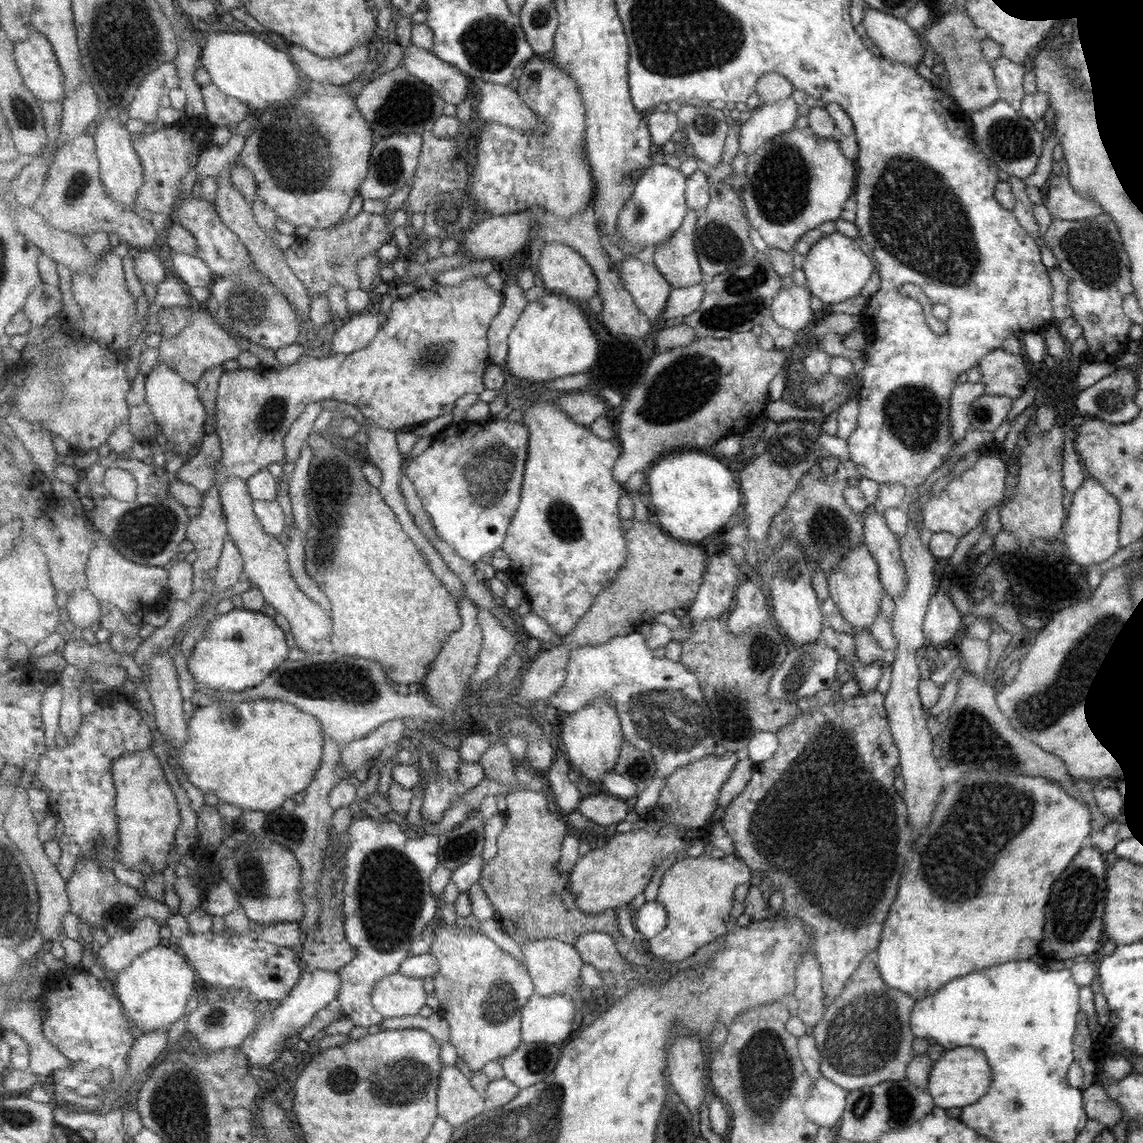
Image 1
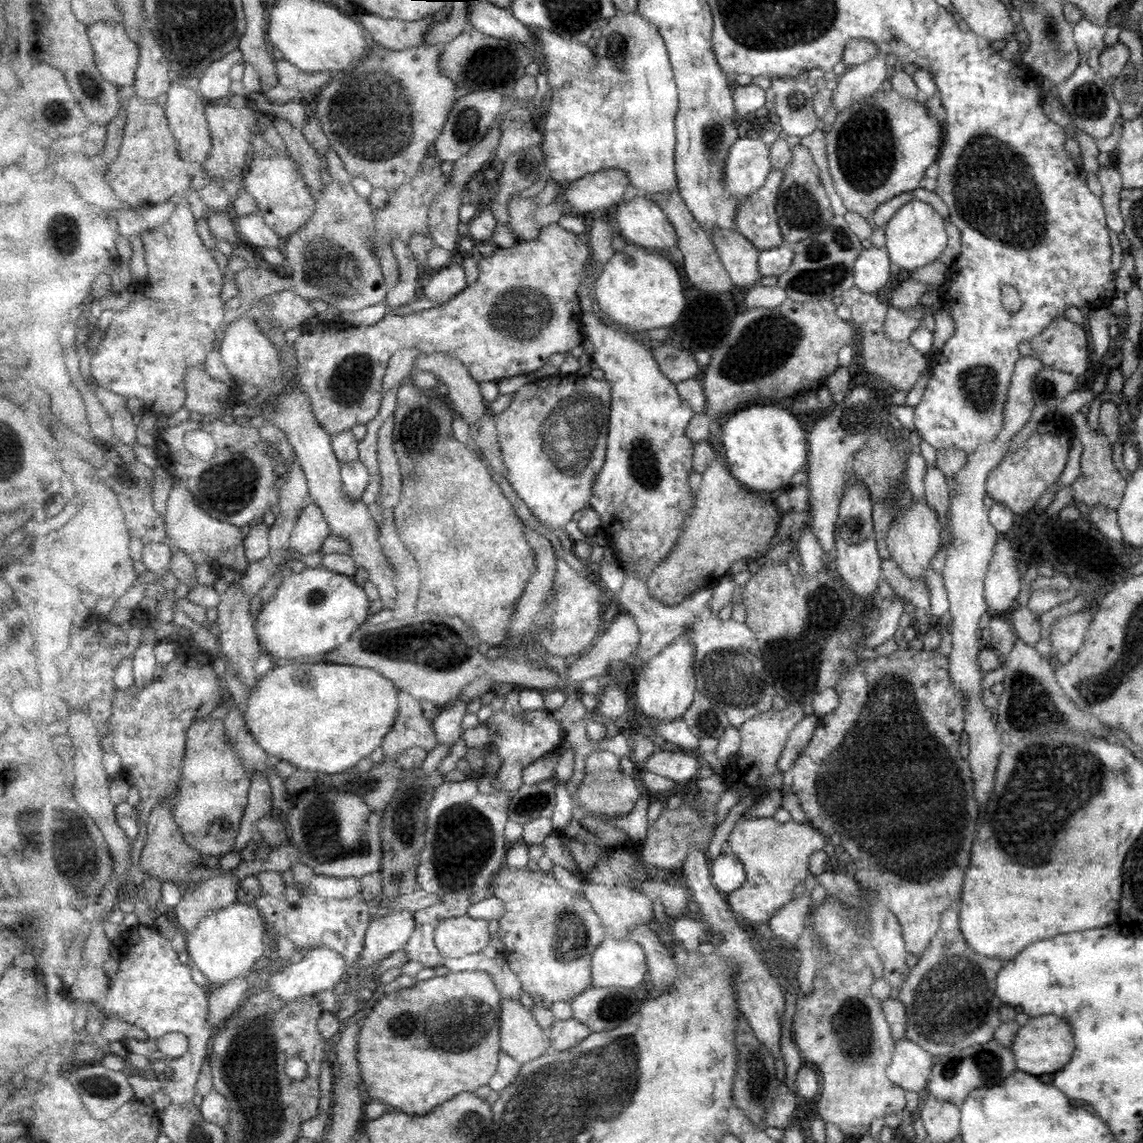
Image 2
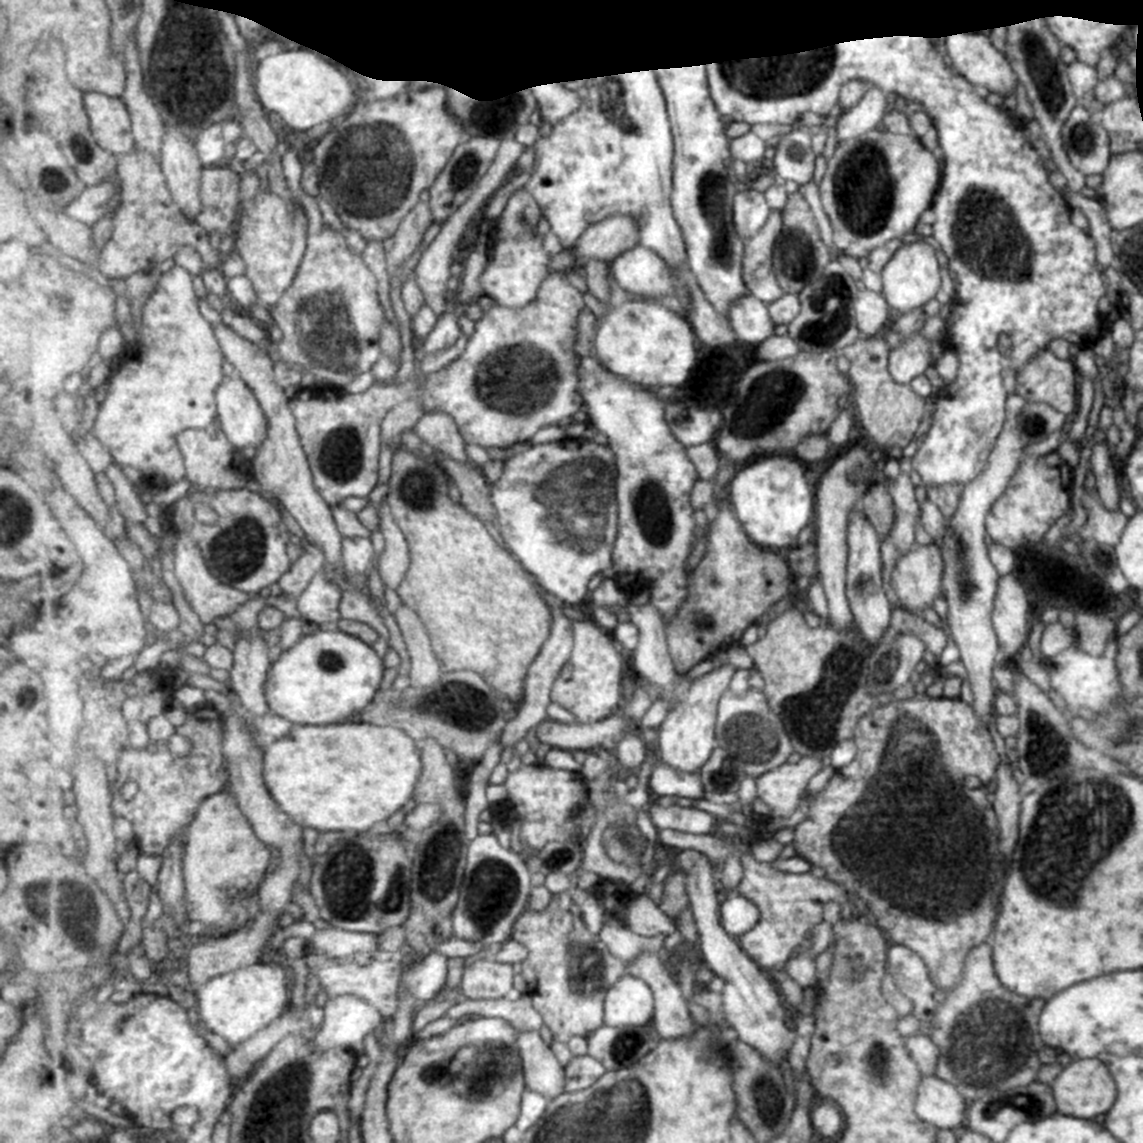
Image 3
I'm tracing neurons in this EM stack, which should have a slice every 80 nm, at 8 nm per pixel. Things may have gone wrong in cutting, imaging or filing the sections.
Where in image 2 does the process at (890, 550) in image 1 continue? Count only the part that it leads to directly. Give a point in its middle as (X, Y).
(936, 492)

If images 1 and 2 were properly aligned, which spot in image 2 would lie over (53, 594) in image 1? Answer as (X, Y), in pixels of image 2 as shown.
(128, 553)

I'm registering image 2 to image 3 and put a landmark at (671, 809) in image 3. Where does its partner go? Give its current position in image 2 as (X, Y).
(656, 753)

